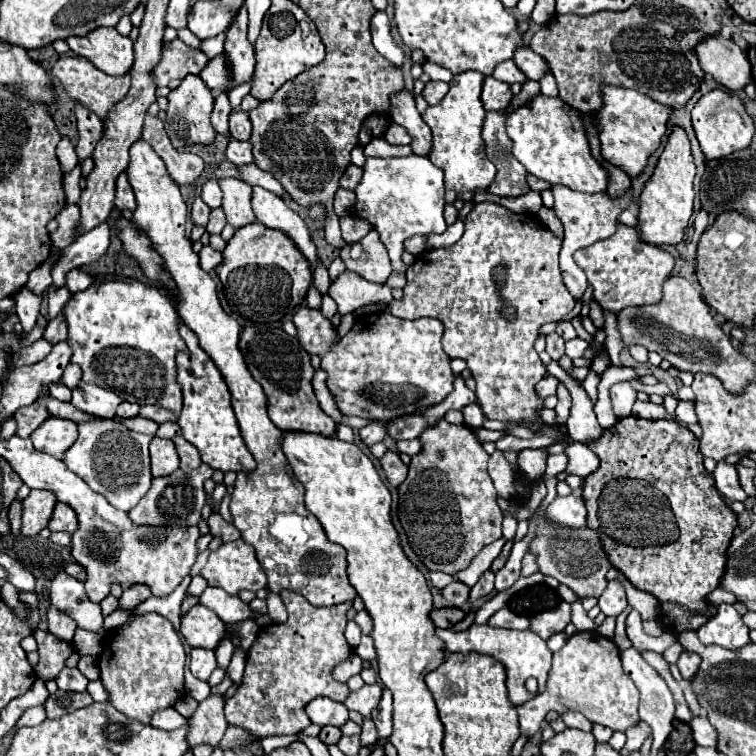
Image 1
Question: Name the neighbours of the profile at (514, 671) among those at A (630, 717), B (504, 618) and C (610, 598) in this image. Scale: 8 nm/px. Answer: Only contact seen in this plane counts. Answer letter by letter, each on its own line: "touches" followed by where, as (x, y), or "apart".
A: touches (548, 673)
B: touches (506, 628)
C: apart

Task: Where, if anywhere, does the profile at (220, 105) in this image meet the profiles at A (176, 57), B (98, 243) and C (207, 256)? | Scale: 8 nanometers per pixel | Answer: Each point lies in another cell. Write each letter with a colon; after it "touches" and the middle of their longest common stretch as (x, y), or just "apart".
A: apart
B: apart
C: apart

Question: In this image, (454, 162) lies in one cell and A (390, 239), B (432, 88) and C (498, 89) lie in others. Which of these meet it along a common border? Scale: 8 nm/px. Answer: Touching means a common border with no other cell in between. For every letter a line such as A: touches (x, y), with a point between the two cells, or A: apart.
A: touches (440, 168)
B: touches (442, 97)
C: touches (480, 95)

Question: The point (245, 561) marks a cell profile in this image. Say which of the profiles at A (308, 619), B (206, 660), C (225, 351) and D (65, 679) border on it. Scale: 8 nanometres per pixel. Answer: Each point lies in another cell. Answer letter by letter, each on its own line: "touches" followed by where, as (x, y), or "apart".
A: apart
B: apart
C: touches (257, 559)
D: apart

